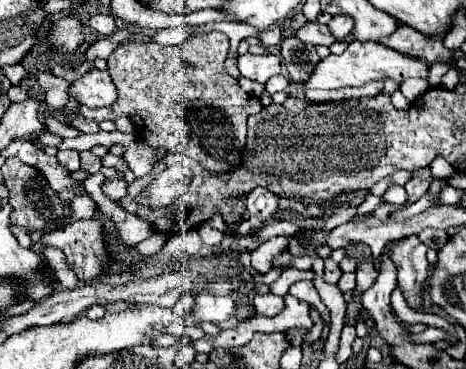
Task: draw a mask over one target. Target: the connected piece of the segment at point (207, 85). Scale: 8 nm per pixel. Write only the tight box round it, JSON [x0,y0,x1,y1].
[79,33,263,173]

